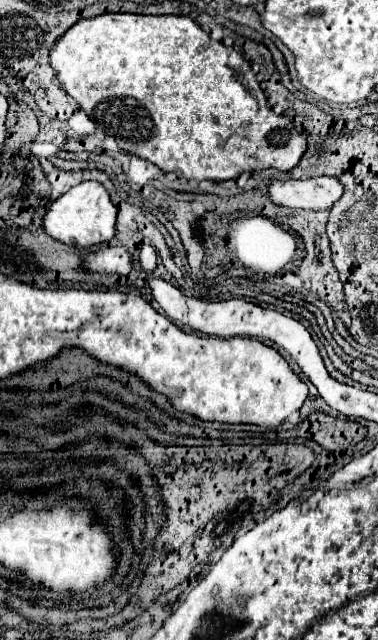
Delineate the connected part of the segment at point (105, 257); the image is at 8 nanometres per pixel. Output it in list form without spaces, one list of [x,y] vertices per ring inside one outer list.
[[[102,247],[94,253],[88,253],[84,259],[84,269],[124,275],[132,269],[132,255],[124,247]]]

